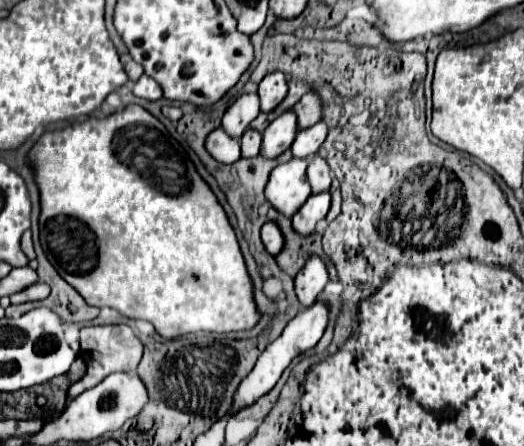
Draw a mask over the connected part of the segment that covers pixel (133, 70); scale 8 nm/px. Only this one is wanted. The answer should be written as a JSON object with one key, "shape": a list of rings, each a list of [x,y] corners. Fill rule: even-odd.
{"shape":[[[122,54],[122,56],[120,56],[120,62],[122,62],[122,66],[124,66],[126,74],[128,74],[128,80],[132,80],[132,82],[136,82],[136,80],[144,74],[144,70],[140,68],[140,64],[136,64],[136,62],[132,60],[132,56]]]}

